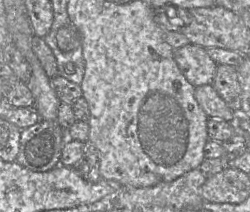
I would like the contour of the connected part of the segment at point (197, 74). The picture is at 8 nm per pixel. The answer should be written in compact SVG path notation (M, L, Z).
M189 43L175 50L174 59L194 87L213 83L218 64L211 59L205 48Z

